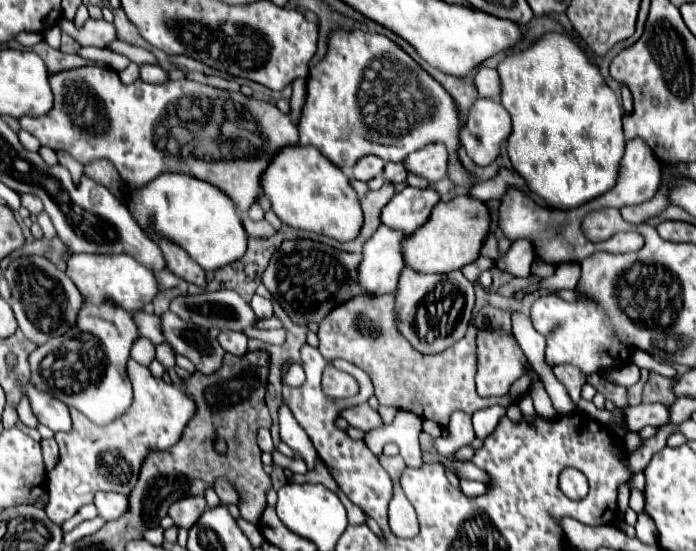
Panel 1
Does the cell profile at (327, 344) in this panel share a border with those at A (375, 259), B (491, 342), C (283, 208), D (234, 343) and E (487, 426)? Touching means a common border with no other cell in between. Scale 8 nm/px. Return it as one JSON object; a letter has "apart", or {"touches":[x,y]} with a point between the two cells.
{"A":{"touches":[378,295]},"B":{"touches":[477,370]},"C":"apart","D":"apart","E":{"touches":[481,408]}}

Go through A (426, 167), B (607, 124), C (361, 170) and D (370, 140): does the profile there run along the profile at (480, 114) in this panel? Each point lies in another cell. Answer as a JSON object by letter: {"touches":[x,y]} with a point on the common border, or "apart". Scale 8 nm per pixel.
{"A":"apart","B":{"touches":[510,120]},"C":"apart","D":{"touches":[459,135]}}

